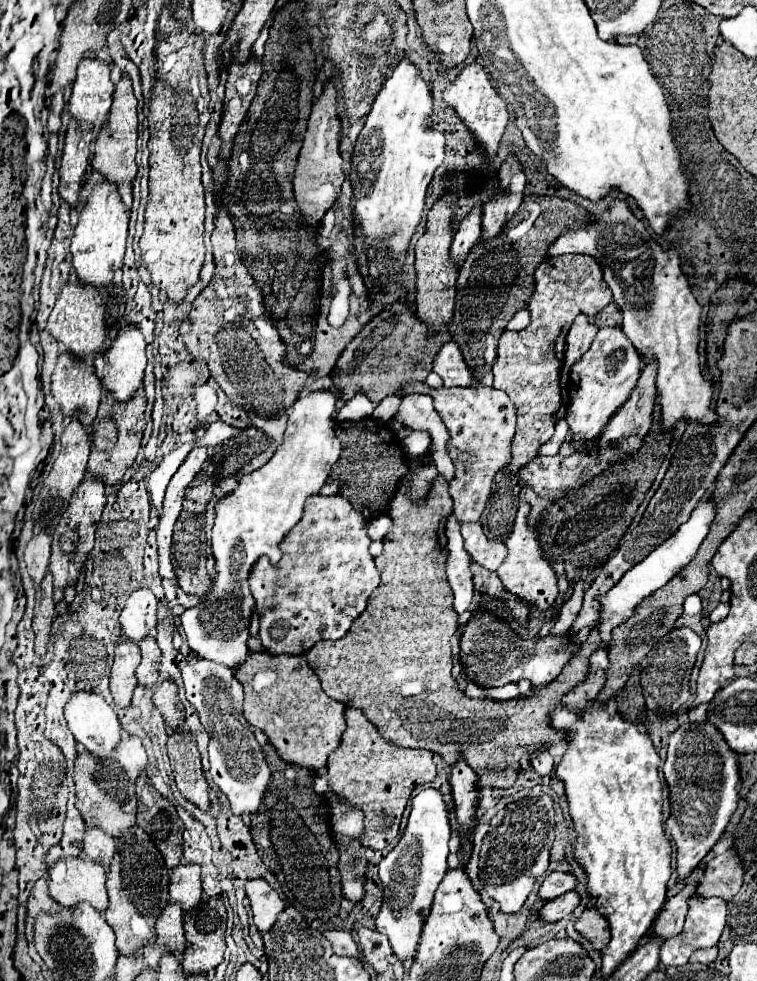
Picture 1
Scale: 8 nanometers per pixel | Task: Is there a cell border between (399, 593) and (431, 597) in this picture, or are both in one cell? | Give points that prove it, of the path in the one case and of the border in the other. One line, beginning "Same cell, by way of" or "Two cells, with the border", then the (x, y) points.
Same cell, by way of (416, 597)

